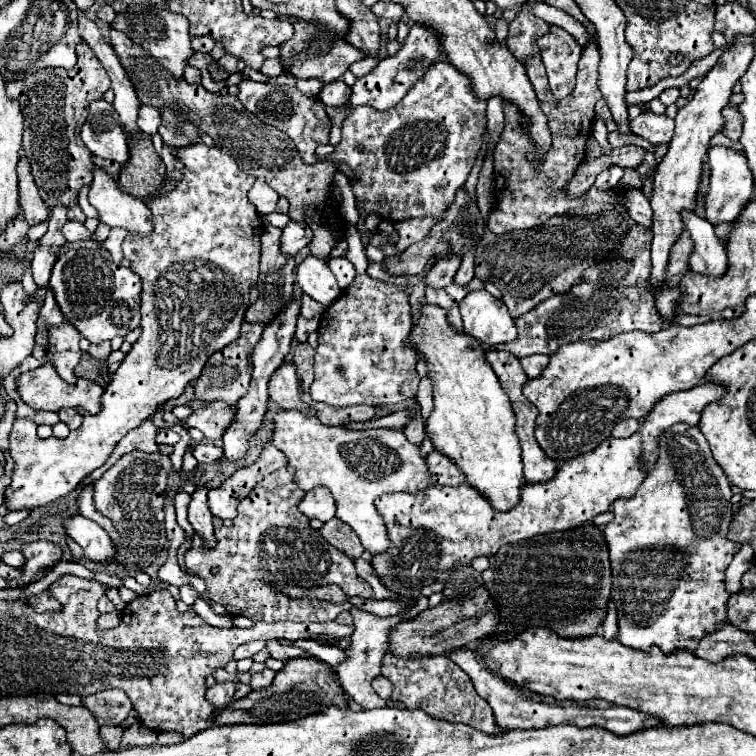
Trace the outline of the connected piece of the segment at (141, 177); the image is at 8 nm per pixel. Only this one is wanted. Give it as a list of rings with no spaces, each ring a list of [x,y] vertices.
[[[143,132],[139,136],[129,136],[129,146],[131,160],[121,166],[119,184],[137,198],[155,196],[165,182],[165,164],[161,156],[155,152],[151,138]]]

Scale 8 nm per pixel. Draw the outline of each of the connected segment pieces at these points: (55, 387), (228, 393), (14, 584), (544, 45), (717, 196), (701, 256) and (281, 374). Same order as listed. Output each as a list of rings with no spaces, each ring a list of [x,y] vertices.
[[[45,364],[33,372],[25,372],[17,378],[17,392],[23,398],[23,402],[27,406],[31,406],[33,410],[49,410],[49,412],[59,412],[61,408],[85,408],[89,414],[97,414],[101,408],[101,394],[103,388],[91,380],[77,380],[77,386],[71,386],[67,382],[63,382],[59,378],[59,374],[55,372],[53,364]]]
[[[243,322],[239,340],[235,340],[235,344],[229,344],[227,348],[219,350],[219,352],[215,352],[215,356],[211,356],[211,360],[207,360],[201,376],[195,382],[197,400],[207,400],[207,402],[223,400],[227,404],[237,404],[241,400],[241,396],[247,394],[249,380],[251,380],[251,352],[263,334],[263,328],[265,328],[263,324]]]
[[[37,540],[37,542],[25,544],[21,552],[25,556],[25,564],[21,568],[23,576],[7,578],[9,588],[23,588],[23,586],[29,586],[29,584],[37,582],[39,574],[43,570],[55,566],[63,556],[63,550],[57,544],[47,542],[47,540]]]
[[[551,26],[549,32],[539,38],[537,44],[541,50],[541,60],[547,70],[553,96],[557,100],[569,96],[575,84],[577,62],[583,52],[581,46],[569,32],[565,32],[559,26]]]
[[[711,146],[709,148],[709,166],[711,166],[711,182],[709,194],[705,200],[707,220],[715,226],[721,222],[733,222],[739,218],[739,212],[751,200],[755,186],[751,180],[751,170],[747,168],[747,158],[741,152],[735,152],[727,146]]]
[[[683,212],[683,222],[695,244],[689,260],[691,268],[703,276],[723,276],[723,272],[727,272],[727,254],[713,226],[693,212]]]
[[[285,362],[273,372],[269,380],[269,398],[283,410],[301,410],[307,416],[315,416],[315,410],[299,398],[299,380],[293,362]]]

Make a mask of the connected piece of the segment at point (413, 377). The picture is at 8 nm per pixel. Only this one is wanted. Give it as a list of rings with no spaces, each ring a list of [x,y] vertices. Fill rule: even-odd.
[[[345,224],[345,238],[347,238],[347,260],[355,266],[355,278],[349,288],[323,312],[319,324],[319,346],[315,352],[315,380],[309,388],[309,394],[315,402],[325,402],[335,408],[343,406],[391,406],[405,400],[413,400],[419,386],[419,376],[415,370],[417,352],[405,346],[405,340],[411,332],[411,306],[409,294],[405,288],[395,284],[387,284],[381,280],[373,280],[367,276],[367,256],[361,244],[361,236],[355,226]]]

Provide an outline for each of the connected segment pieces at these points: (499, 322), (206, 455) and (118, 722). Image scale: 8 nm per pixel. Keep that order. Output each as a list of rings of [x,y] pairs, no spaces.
[[[487,290],[469,292],[459,304],[459,310],[465,334],[481,340],[485,346],[497,346],[517,338],[515,322],[507,314],[505,304]]]
[[[199,443],[192,453],[199,463],[213,463],[223,457],[223,448],[219,444],[203,444]]]
[[[105,690],[83,700],[101,726],[123,726],[131,712],[131,700],[121,690]]]

